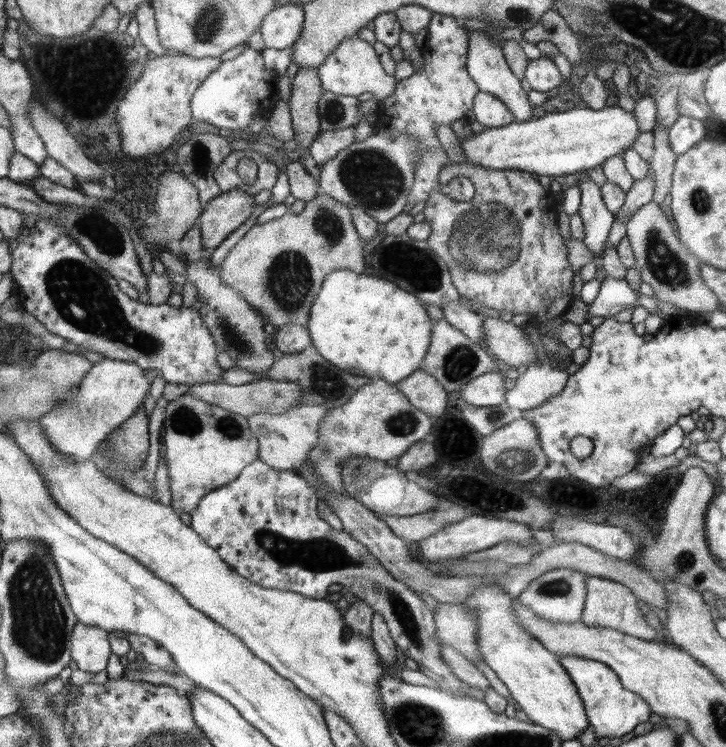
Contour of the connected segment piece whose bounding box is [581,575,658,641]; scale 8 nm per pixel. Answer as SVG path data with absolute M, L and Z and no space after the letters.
M590 575L586 577L586 598L581 618L584 624L618 629L649 641L658 636L656 629L648 625L644 613L638 607L638 599L630 589L609 579Z

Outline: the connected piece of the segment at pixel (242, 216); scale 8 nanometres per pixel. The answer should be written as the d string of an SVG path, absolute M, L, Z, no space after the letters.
M238 188L222 191L216 199L204 204L199 217L204 249L217 248L230 233L244 224L255 208L254 195Z

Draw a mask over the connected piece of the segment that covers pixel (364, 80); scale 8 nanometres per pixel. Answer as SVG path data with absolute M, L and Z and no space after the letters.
M358 35L344 38L334 52L317 68L318 78L322 84L322 91L332 92L337 96L358 97L364 93L371 93L373 97L384 101L391 96L396 87L396 77L384 72L374 47L358 37Z

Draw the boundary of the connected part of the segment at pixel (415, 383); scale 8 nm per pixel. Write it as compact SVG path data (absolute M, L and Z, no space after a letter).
M424 370L412 372L408 378L400 380L395 386L414 408L424 414L430 417L440 417L440 414L444 414L448 402L447 392L434 376Z

